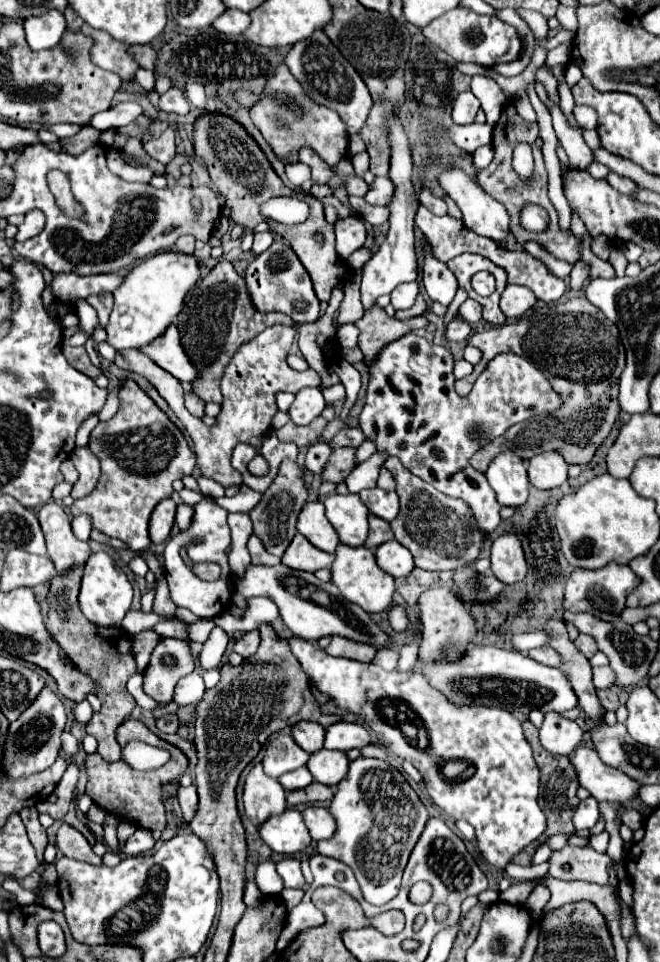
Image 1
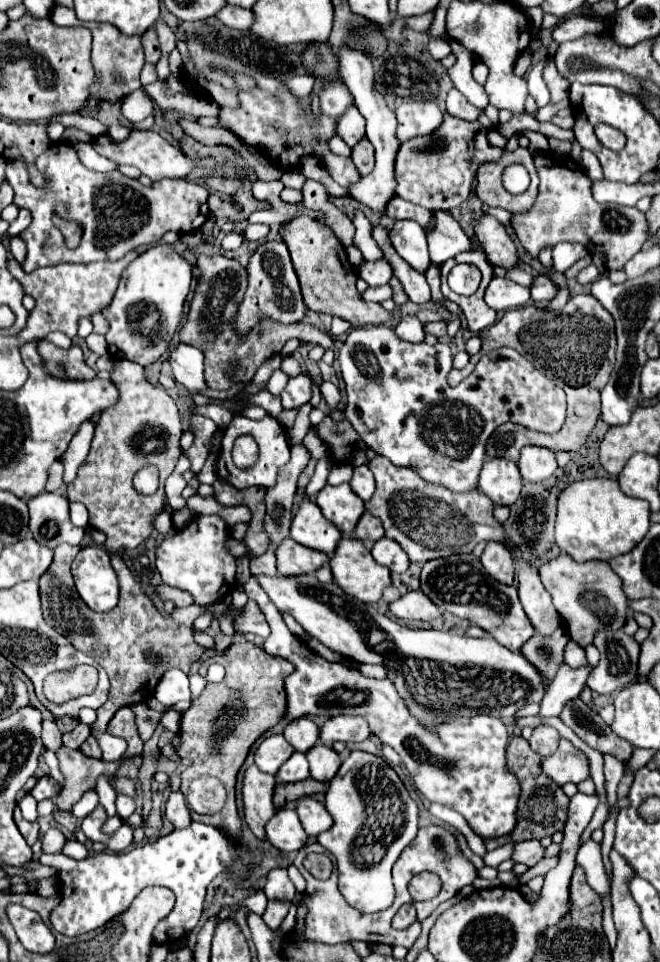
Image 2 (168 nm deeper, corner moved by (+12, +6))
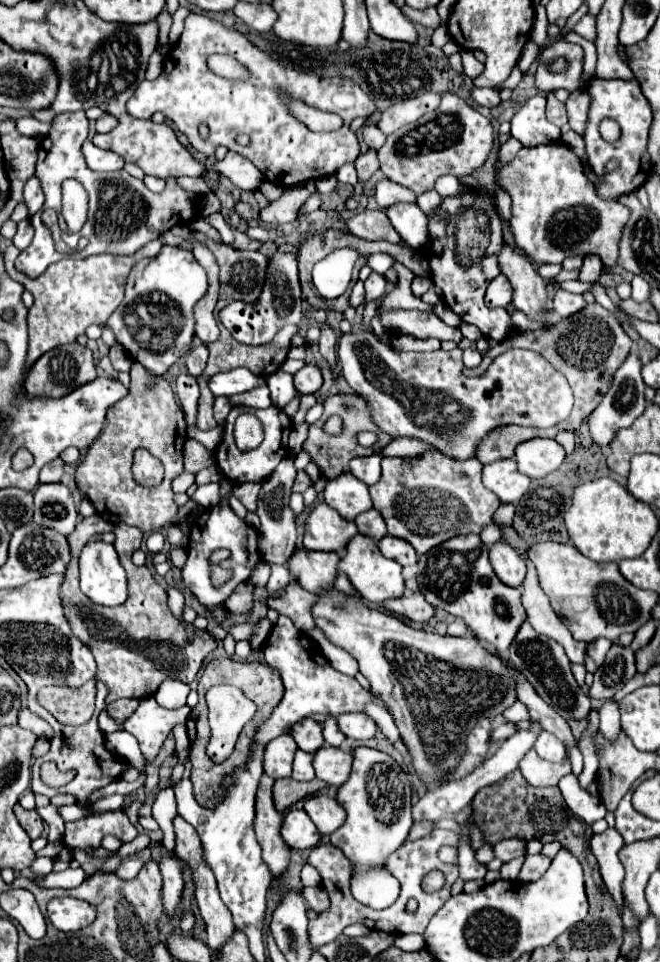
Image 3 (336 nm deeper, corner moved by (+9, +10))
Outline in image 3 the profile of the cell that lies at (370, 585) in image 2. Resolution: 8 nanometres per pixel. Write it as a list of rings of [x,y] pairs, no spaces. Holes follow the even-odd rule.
[[[358,533],[356,537],[350,539],[350,543],[346,545],[346,553],[340,559],[338,569],[348,575],[350,583],[356,587],[356,591],[362,595],[362,599],[366,599],[370,603],[382,603],[386,599],[396,599],[396,597],[402,597],[402,593],[404,593],[402,567],[396,561],[386,559],[380,553],[376,541],[366,535]]]

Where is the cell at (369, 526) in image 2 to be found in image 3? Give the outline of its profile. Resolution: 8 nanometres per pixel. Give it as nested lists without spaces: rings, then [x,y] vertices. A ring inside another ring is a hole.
[[[376,509],[364,511],[354,519],[354,523],[362,535],[372,537],[374,541],[380,541],[386,535],[386,523],[382,521],[382,515]]]

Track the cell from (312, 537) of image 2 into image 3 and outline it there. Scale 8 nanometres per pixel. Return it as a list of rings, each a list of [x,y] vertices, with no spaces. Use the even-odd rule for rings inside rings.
[[[318,503],[308,517],[304,533],[304,547],[310,551],[336,551],[342,553],[348,541],[358,533],[352,521],[340,517],[338,511],[326,503]]]

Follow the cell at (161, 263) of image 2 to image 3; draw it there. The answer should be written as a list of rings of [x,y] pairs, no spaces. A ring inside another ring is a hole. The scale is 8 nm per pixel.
[[[164,245],[154,259],[140,261],[126,285],[126,297],[110,315],[106,327],[116,335],[134,361],[144,365],[150,375],[164,375],[184,357],[194,339],[194,305],[206,295],[208,277],[192,251]]]

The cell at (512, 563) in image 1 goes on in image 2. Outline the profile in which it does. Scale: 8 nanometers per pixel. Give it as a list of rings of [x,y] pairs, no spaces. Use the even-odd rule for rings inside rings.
[[[491,541],[487,543],[483,555],[481,555],[481,563],[485,567],[485,571],[499,583],[511,585],[513,577],[515,577],[515,563],[513,563],[513,555],[511,551],[499,543],[499,541]]]

